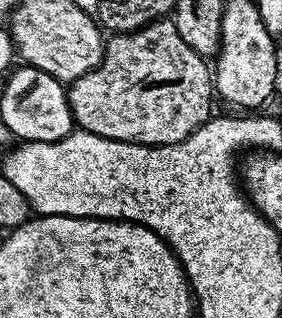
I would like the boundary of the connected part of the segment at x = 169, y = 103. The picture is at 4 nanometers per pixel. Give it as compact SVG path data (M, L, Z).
M171 19L153 21L134 33L114 33L105 41L101 62L87 75L75 79L67 89L74 122L84 132L116 141L140 145L170 145L187 139L214 112L215 77L201 57L183 43Z

